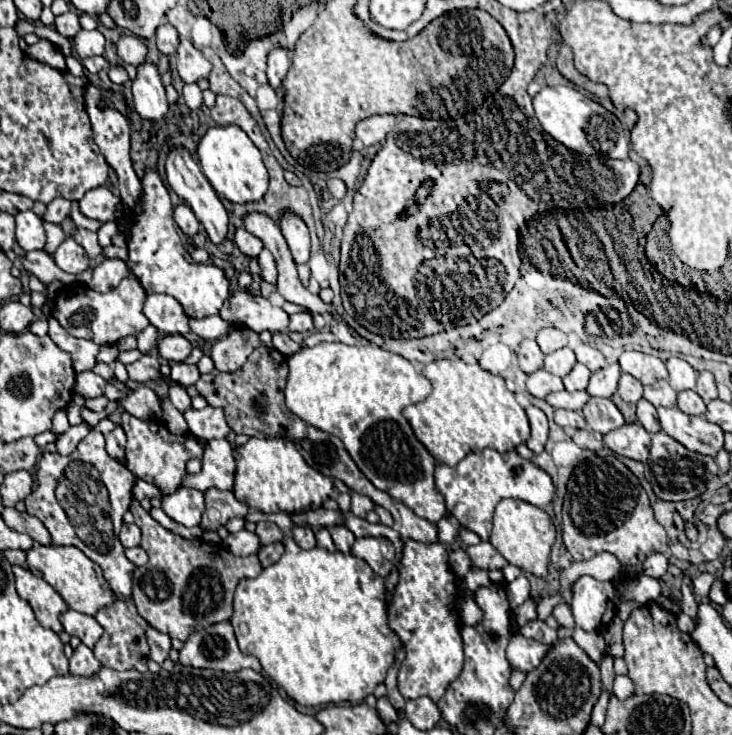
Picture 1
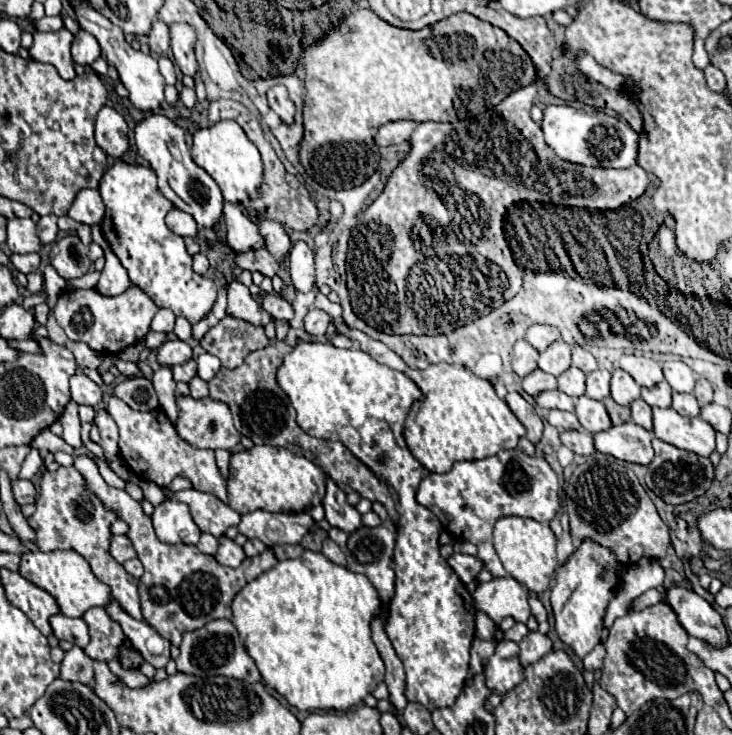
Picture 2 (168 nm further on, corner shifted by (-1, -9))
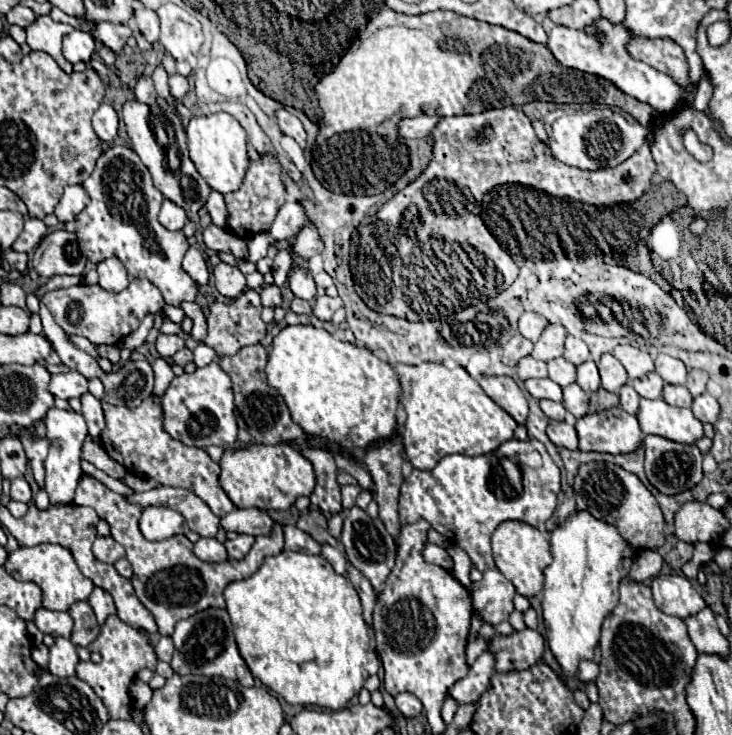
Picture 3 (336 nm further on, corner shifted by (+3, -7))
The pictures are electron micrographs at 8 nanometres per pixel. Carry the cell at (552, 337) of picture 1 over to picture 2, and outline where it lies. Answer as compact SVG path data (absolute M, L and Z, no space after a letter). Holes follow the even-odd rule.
M530 325L528 331L526 331L526 337L524 337L532 347L536 347L538 351L544 351L552 341L558 341L560 339L560 331L552 325Z

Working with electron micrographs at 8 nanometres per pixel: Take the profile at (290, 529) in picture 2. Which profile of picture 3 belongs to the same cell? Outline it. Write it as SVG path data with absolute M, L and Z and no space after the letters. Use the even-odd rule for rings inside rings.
M252 507L252 509L234 509L226 517L222 517L222 527L226 531L246 533L246 535L252 535L252 537L270 535L274 523L276 521L266 511L256 509L256 507Z

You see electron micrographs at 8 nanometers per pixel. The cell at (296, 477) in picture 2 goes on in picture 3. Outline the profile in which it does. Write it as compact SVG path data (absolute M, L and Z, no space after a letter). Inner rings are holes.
M252 443L244 449L226 449L220 459L220 485L236 507L258 507L264 511L288 509L302 495L310 495L316 487L314 467L300 449L292 445L260 445Z

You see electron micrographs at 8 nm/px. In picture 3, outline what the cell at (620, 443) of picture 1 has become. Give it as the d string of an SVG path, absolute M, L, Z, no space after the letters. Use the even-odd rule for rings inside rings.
M612 407L596 415L584 415L576 423L576 431L580 451L622 455L638 451L644 441L638 419L620 407Z

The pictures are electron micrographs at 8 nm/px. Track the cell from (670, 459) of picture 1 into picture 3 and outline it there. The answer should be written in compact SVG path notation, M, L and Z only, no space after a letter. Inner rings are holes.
M658 435L644 437L646 451L646 477L664 495L678 495L694 489L702 481L702 453L696 445L682 445Z

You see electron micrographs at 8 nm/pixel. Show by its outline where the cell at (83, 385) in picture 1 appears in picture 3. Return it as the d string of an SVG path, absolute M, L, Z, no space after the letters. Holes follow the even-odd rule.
M78 371L52 375L52 379L50 379L50 393L54 397L62 397L62 399L82 397L84 393L88 393L88 379L84 375L80 375Z

